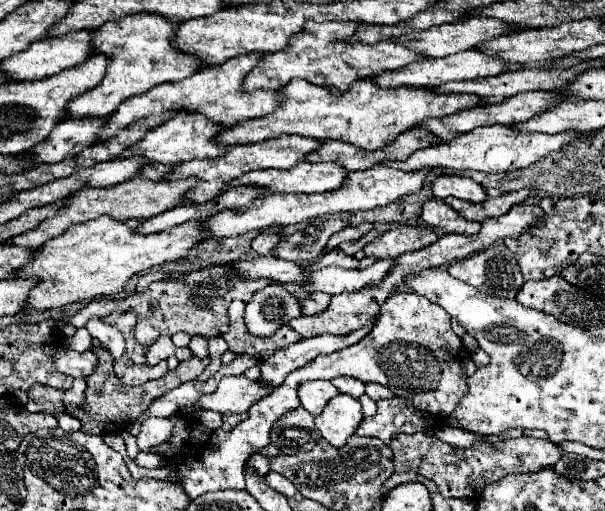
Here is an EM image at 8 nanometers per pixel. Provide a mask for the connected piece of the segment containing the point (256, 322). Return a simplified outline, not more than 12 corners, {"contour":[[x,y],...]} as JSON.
{"contour":[[280,285],[256,291],[244,321],[254,337],[270,337],[300,315]]}

